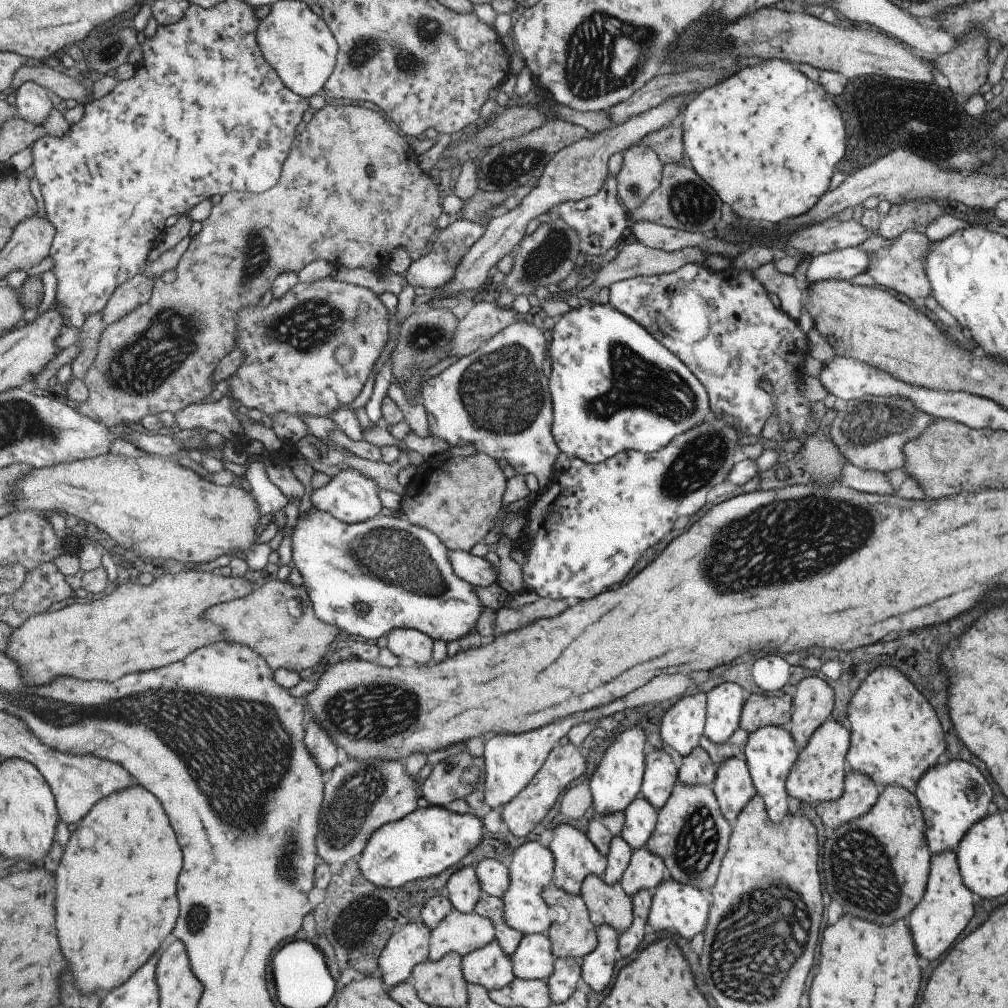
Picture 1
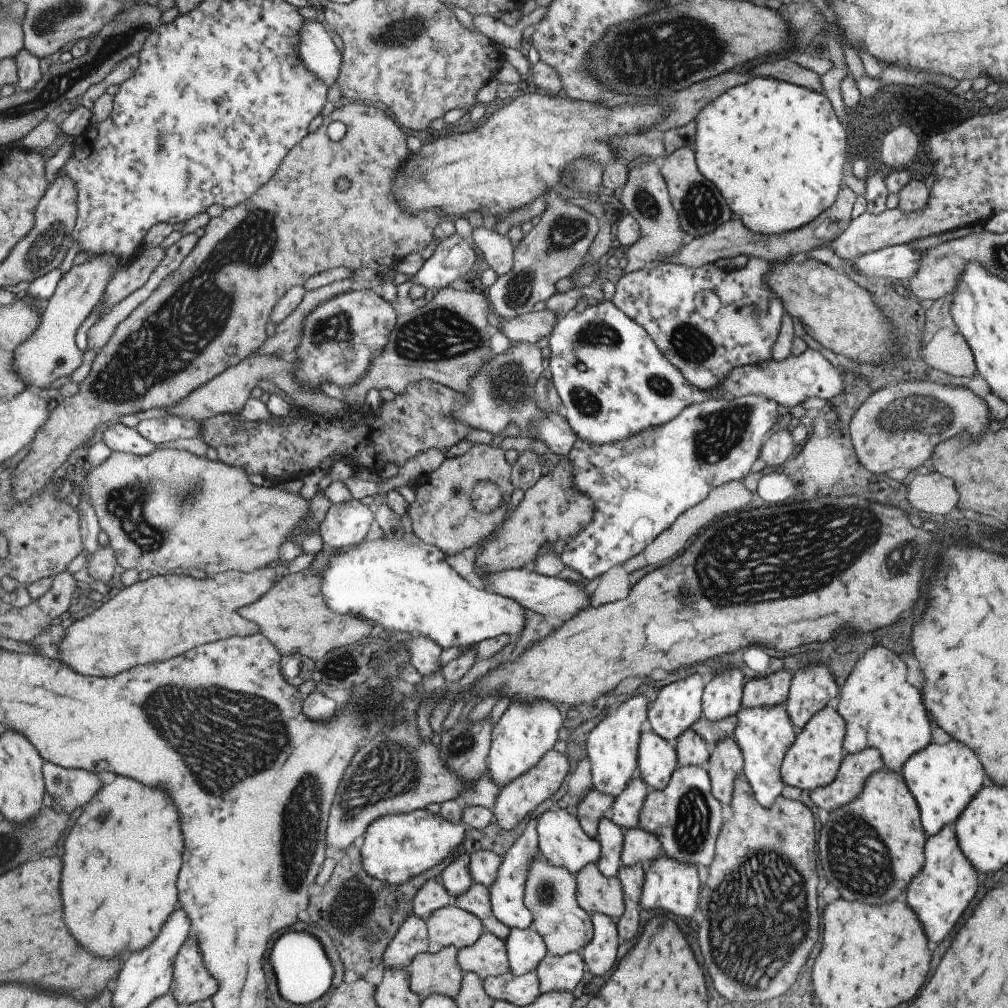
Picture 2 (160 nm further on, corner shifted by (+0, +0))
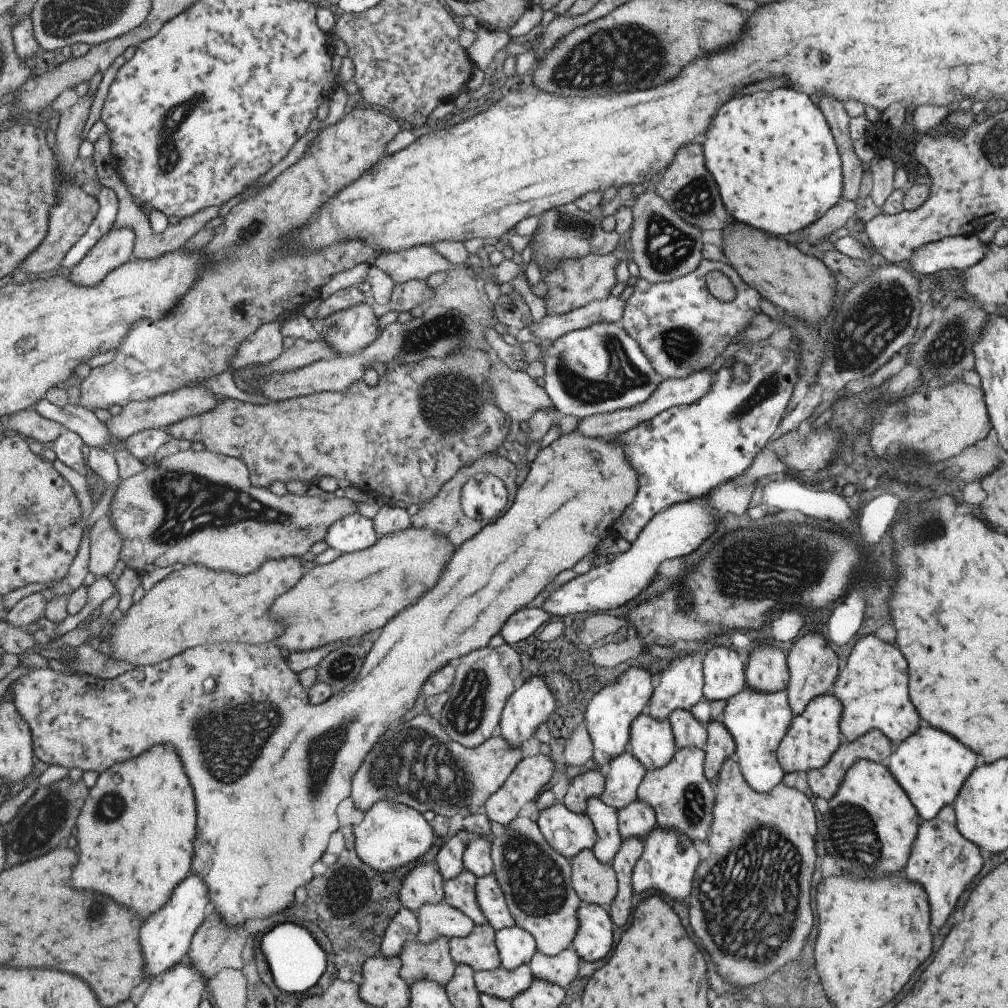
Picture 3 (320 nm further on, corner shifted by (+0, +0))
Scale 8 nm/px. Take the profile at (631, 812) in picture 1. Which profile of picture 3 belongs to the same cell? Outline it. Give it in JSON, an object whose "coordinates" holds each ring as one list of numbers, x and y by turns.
{"coordinates":[[621,753,602,770,604,785,598,796,615,810,636,798,636,788,645,774,644,766,631,754]]}

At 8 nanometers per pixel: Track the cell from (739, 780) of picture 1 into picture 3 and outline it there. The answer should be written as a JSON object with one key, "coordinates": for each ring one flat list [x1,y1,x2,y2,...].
{"coordinates":[[707,721,705,728,702,771,705,778,713,784,716,782,716,776,723,760,727,757,733,758,734,740,721,721]]}

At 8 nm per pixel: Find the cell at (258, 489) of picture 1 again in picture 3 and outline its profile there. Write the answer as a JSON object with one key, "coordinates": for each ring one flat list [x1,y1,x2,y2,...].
{"coordinates":[[355,513,334,522,323,541,337,552,350,553,370,547,377,539,372,520]]}

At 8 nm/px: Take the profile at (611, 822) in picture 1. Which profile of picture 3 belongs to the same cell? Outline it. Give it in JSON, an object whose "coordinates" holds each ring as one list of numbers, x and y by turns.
{"coordinates":[[594,769,580,773,567,781,562,805,574,813,584,813,586,800,598,797,603,785,602,771]]}

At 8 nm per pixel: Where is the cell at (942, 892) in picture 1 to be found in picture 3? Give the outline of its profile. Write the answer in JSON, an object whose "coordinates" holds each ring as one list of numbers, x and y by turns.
{"coordinates":[[943,805,931,820,920,820,910,850,903,874,907,880,913,880,925,888,931,910,931,924,939,928,951,914,953,904,959,900,961,892,983,868,979,848,957,830,952,805]]}

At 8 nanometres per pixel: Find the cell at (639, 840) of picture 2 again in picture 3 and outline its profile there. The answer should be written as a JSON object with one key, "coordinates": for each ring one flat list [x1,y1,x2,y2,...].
{"coordinates":[[639,799,616,810,617,828,621,839,637,837,643,840,644,836,656,825,653,809]]}

